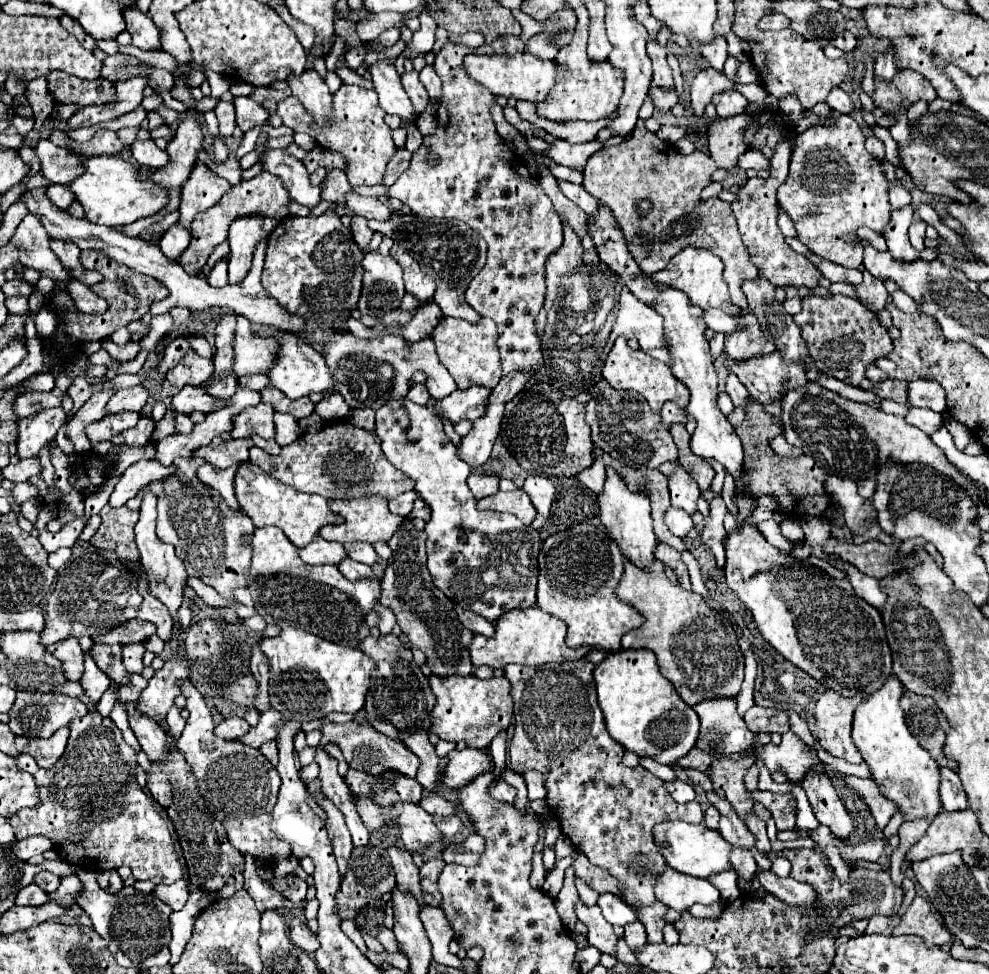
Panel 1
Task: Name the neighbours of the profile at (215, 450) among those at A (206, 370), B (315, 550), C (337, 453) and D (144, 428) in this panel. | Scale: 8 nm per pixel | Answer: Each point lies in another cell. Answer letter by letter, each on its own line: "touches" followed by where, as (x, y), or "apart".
A: apart
B: apart
C: touches (249, 452)
D: apart

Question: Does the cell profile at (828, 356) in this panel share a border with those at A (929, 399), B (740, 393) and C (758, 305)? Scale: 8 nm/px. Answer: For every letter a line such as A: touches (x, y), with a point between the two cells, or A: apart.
A: touches (907, 392)
B: apart
C: touches (800, 335)

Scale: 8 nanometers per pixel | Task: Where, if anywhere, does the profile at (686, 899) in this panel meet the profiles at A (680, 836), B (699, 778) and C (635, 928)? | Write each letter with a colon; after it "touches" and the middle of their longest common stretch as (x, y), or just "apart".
A: touches (685, 873)
B: apart
C: apart

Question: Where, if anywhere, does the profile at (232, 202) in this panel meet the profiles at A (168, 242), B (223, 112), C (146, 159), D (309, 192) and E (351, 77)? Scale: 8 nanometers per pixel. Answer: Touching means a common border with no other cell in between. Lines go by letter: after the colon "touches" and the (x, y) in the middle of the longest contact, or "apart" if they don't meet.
A: touches (187, 245)
B: apart
C: apart
D: touches (284, 187)
E: apart

